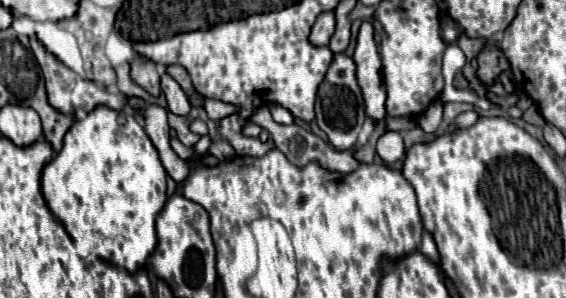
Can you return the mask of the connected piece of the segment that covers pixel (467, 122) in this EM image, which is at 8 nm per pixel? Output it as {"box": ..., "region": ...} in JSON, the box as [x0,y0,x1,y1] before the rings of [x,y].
{"box":[455,111,479,131],"region":[[[467,111],[467,113],[461,113],[457,119],[455,119],[455,129],[459,131],[459,129],[465,129],[465,127],[471,127],[475,121],[479,119],[479,115],[475,113],[475,111]]]}

